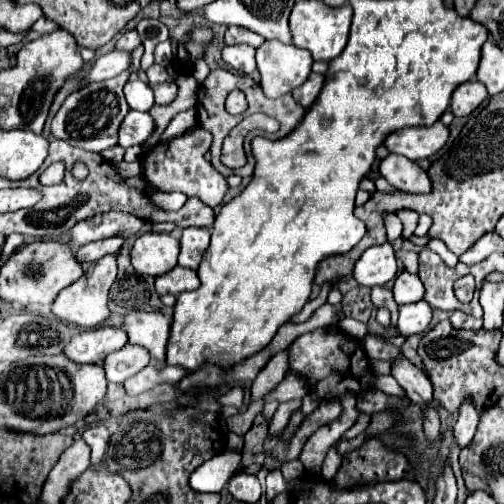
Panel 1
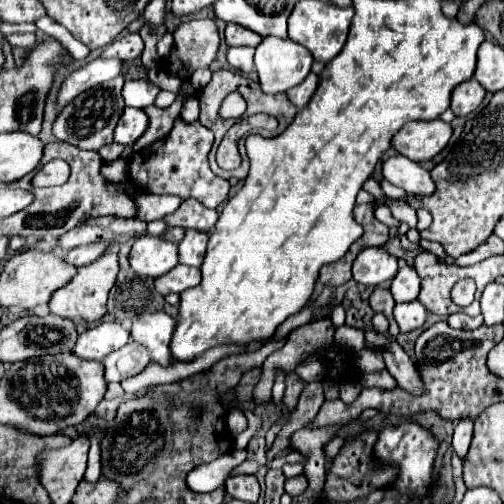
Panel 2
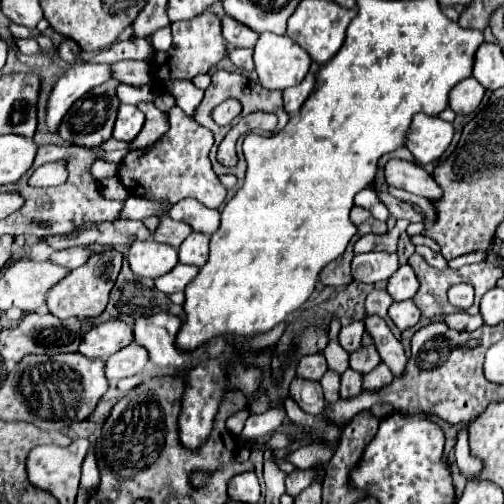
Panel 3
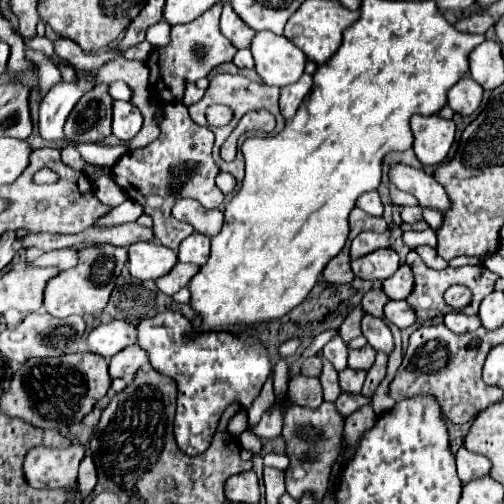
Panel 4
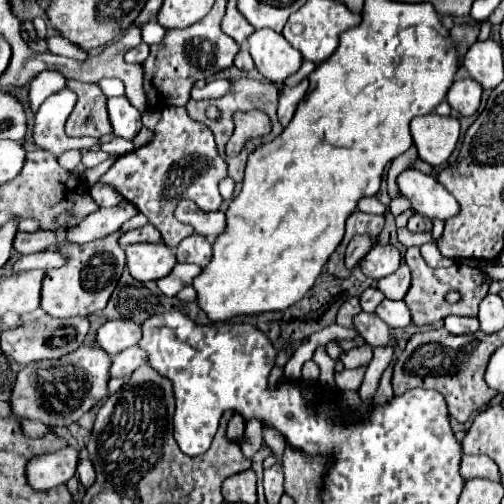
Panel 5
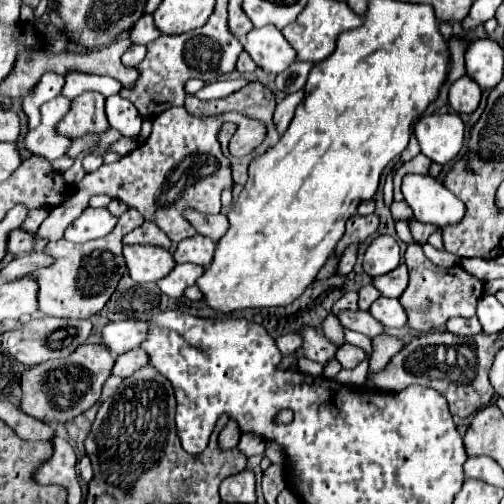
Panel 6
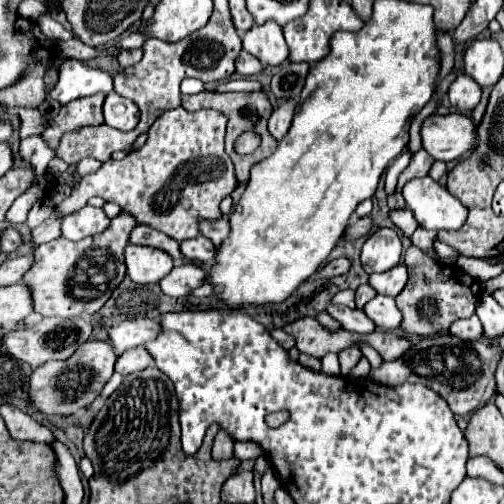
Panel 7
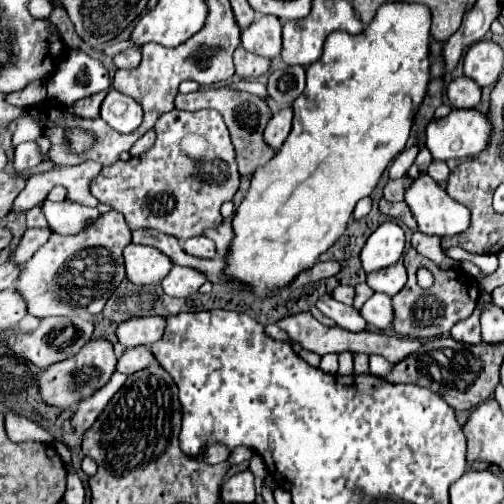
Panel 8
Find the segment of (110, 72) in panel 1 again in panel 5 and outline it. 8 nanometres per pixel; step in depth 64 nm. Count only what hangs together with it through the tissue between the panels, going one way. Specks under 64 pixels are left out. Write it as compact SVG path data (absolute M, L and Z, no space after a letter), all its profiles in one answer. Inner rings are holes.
M62 88L60 92L48 96L44 104L38 108L36 126L34 126L34 142L38 148L50 150L60 156L72 148L92 148L100 144L99 138L70 138L64 132L66 118L70 116L76 104L76 94L70 88ZM115 137L110 142L102 143L100 144L100 147L103 151L108 152L108 153L118 152L119 156L122 156L134 150L134 145L131 140L125 140L120 137L118 138Z

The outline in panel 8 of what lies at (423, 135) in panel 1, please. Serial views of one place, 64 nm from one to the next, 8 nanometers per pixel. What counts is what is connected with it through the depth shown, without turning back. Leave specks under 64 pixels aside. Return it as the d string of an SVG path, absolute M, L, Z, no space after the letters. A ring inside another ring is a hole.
M452 110L448 116L430 120L426 124L426 148L430 150L434 160L456 160L456 158L468 158L468 156L478 156L486 146L490 138L492 124L488 122L486 114L478 110Z

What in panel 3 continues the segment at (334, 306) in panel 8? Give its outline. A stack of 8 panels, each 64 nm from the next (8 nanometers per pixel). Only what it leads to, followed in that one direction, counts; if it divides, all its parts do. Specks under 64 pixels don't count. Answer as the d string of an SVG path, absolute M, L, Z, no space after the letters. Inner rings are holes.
M368 316L366 318L366 330L372 334L372 338L376 342L376 350L382 356L382 362L388 364L388 368L392 370L394 376L402 376L404 364L408 362L408 358L404 354L400 340L396 340L394 334L390 332L386 320L380 316Z

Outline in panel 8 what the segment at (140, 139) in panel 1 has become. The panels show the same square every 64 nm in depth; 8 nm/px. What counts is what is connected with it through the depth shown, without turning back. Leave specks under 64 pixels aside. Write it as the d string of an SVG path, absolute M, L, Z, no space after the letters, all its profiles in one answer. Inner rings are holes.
M110 90L102 102L100 116L106 124L122 134L134 132L142 122L142 108L136 100L120 94L118 90Z

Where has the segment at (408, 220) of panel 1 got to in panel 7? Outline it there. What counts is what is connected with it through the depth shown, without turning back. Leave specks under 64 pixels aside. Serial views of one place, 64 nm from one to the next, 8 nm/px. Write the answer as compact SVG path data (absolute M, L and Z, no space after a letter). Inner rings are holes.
M418 226L416 228L416 232L412 234L412 244L414 246L418 246L418 248L422 248L428 256L432 256L432 258L436 258L434 254L434 248L432 248L432 240L434 240L434 236L436 236L436 230L426 230L426 228L422 228L422 226Z

